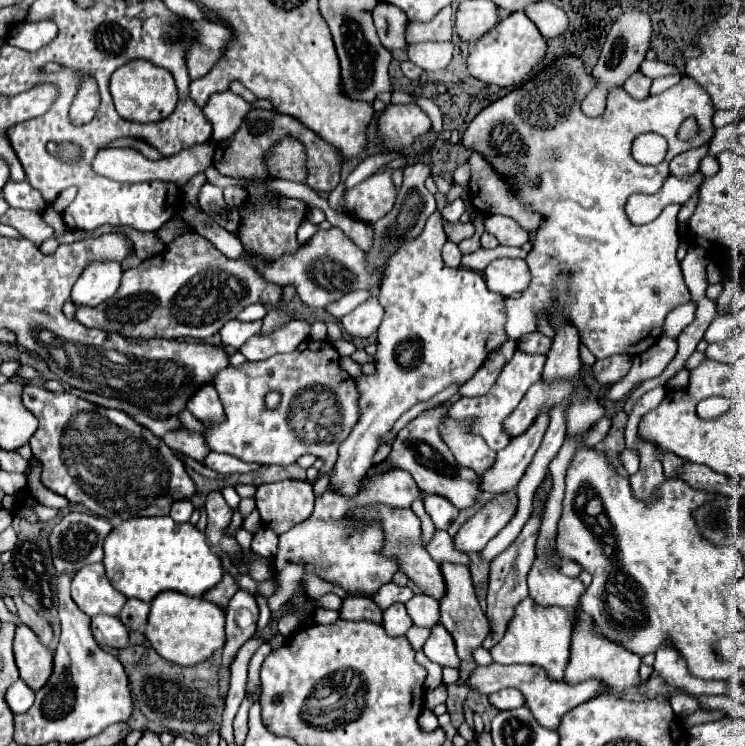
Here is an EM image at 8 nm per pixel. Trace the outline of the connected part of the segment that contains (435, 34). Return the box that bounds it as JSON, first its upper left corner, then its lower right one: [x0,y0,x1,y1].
[406,6,452,42]

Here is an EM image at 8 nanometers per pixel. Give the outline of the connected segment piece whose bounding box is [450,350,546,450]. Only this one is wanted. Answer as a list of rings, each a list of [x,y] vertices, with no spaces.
[[[516,350],[514,358],[502,368],[498,380],[494,382],[494,386],[488,390],[488,394],[480,396],[480,398],[460,398],[458,402],[452,404],[450,408],[450,418],[454,420],[464,420],[464,418],[474,418],[474,428],[476,428],[476,434],[480,434],[486,444],[492,448],[492,450],[502,450],[510,444],[512,436],[508,436],[502,428],[502,420],[506,420],[506,416],[510,416],[510,412],[514,412],[514,408],[520,404],[520,400],[524,398],[526,390],[538,382],[542,378],[542,368],[544,368],[544,362],[546,358],[542,354],[524,354],[520,350]]]

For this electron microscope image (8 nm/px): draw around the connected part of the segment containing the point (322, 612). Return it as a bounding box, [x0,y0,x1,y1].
[313,609,339,624]

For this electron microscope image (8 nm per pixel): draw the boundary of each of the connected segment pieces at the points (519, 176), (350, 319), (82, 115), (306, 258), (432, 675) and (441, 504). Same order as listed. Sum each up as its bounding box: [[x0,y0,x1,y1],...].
[[462,56,714,358],[340,292,382,338],[69,78,100,125],[254,228,382,308],[416,650,442,691],[424,494,458,530]]

